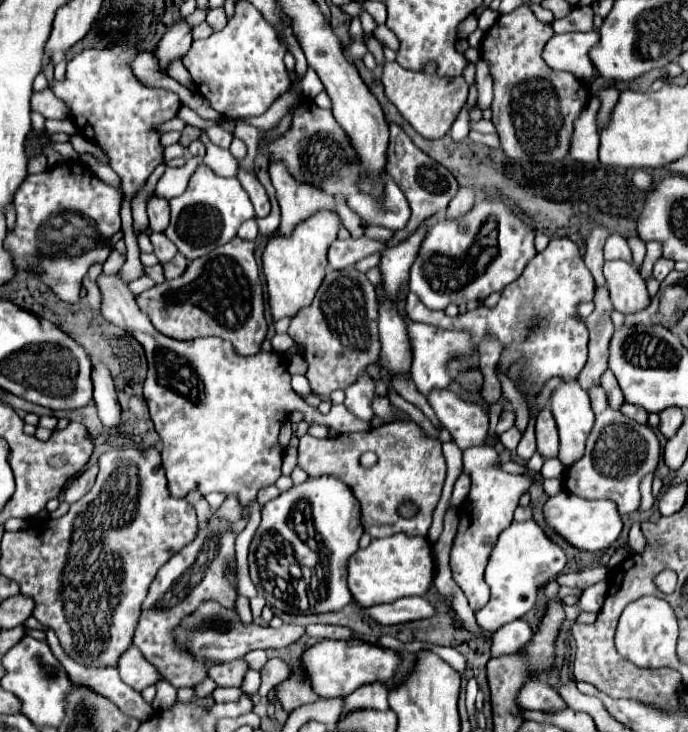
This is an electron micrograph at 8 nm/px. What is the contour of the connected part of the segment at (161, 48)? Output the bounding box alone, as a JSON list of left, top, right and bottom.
[156,17,192,69]

